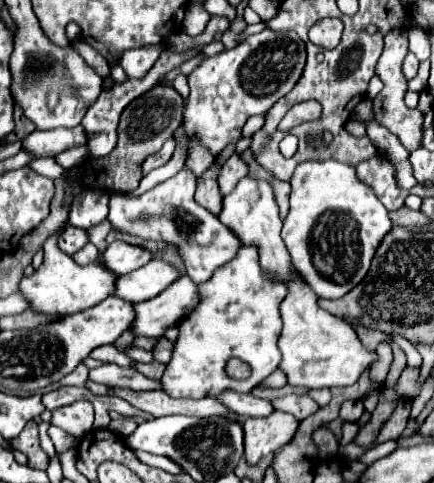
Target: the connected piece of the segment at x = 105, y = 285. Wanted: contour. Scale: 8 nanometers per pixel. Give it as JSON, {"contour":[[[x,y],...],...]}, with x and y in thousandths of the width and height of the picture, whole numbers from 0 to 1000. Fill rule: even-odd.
{"contour":[[[127,482],[108,495],[108,524],[104,524],[94,553],[71,573],[53,573],[53,582],[44,590],[53,611],[71,627],[71,640],[99,644],[113,652],[127,652],[127,648],[164,652],[164,648],[205,640],[205,636],[224,631],[228,623],[242,623],[242,615],[260,611],[270,569],[256,565],[247,553],[237,553],[233,540],[214,540],[196,553],[177,549],[159,528],[150,528],[131,511],[131,495],[136,495],[136,482]]]}

